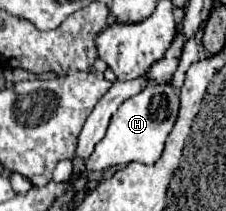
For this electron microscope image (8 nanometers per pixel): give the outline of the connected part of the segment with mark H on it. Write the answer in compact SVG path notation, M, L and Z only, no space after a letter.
M153 84L143 88L143 92L125 100L119 106L119 110L111 116L107 134L89 156L87 168L105 170L111 166L125 166L129 162L155 164L177 120L177 112L179 112L179 90L175 90L171 84Z

